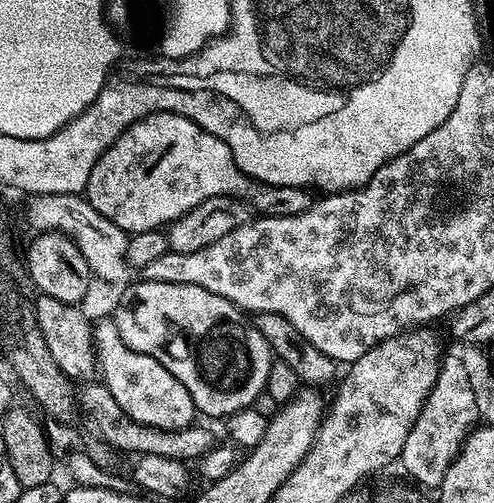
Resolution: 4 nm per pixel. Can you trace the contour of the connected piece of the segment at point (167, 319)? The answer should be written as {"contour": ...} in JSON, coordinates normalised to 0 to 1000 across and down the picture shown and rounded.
{"contour":[[[296,553],[283,557],[283,565],[255,567],[259,573],[243,584],[241,606],[229,622],[249,680],[285,704],[302,704],[302,712],[318,712],[350,751],[364,755],[391,791],[397,821],[457,831],[480,815],[510,809],[516,793],[534,785],[553,714],[549,690],[536,672],[528,672],[514,642],[462,596],[407,569],[366,569]]]}

